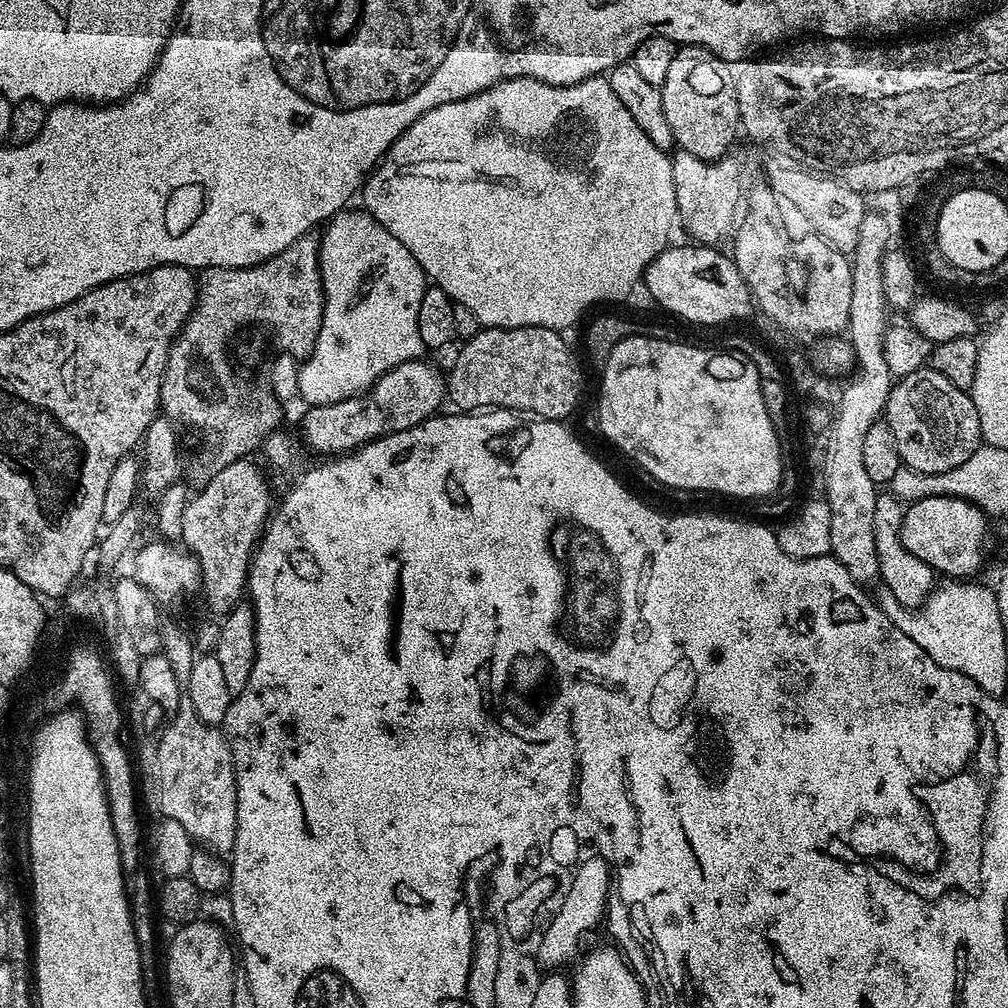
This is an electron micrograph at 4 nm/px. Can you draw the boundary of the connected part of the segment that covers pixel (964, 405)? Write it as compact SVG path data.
M931 366L914 370L914 374L906 374L893 383L884 407L883 419L887 420L898 441L901 465L922 474L946 474L946 470L962 466L962 462L966 462L970 454L974 454L982 446L978 410L971 395L965 389L954 386L954 382L942 378L942 374L935 372Z

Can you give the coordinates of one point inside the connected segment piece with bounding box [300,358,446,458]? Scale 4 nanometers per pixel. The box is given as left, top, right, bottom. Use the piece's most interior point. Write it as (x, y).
(402, 398)

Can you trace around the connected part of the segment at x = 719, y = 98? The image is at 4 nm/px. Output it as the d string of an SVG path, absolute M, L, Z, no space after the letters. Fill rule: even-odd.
M680 46L670 62L666 82L659 85L662 112L670 125L675 147L699 160L722 160L729 155L736 131L742 125L738 114L738 94L734 90L736 77L729 61L715 56L709 48Z

